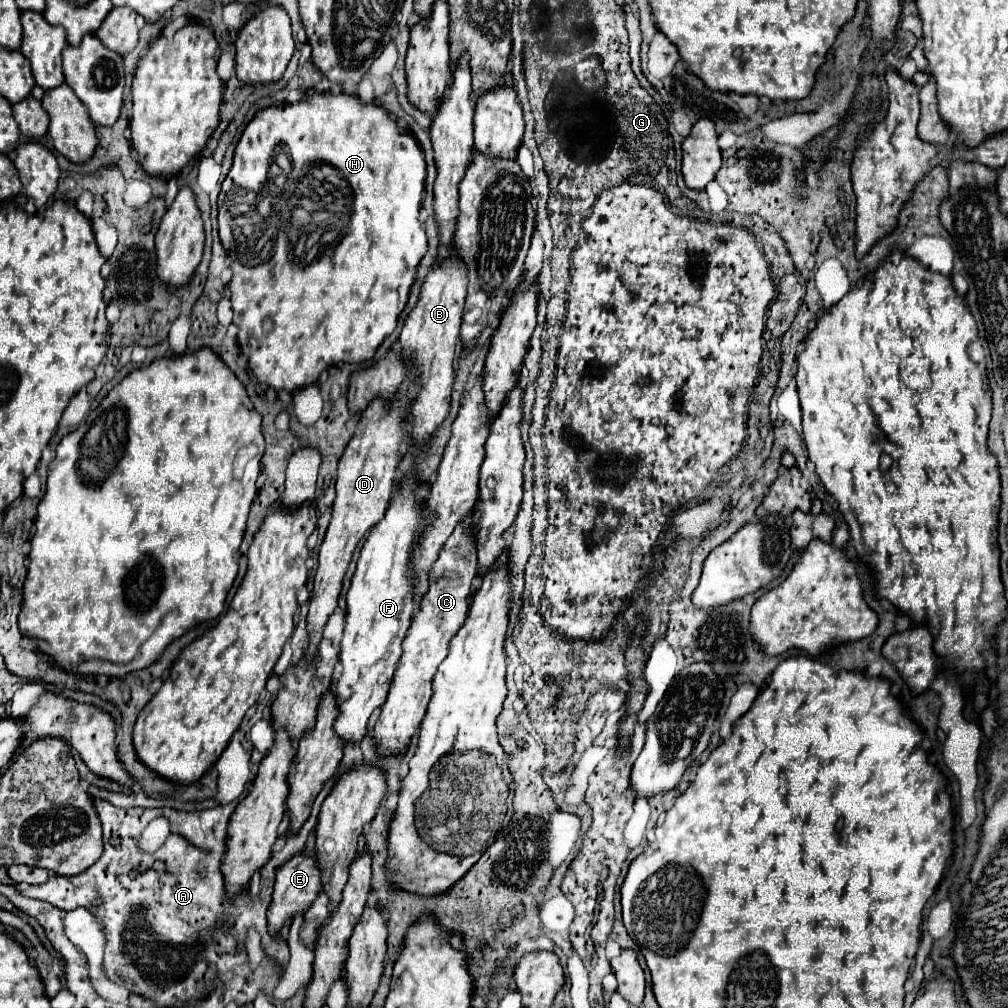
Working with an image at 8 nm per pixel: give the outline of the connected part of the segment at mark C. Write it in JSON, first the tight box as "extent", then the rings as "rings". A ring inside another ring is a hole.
{"extent":[374,523,478,753],"rings":[[[474,523],[456,525],[454,533],[444,543],[432,571],[430,587],[420,599],[418,613],[412,619],[412,625],[402,641],[402,657],[398,661],[394,681],[378,723],[374,725],[374,737],[378,741],[378,753],[398,753],[410,745],[412,735],[420,729],[420,721],[426,713],[428,701],[432,697],[432,679],[444,653],[448,653],[448,637],[460,629],[468,613],[468,597],[472,593],[472,581],[478,575],[478,549]]]}

